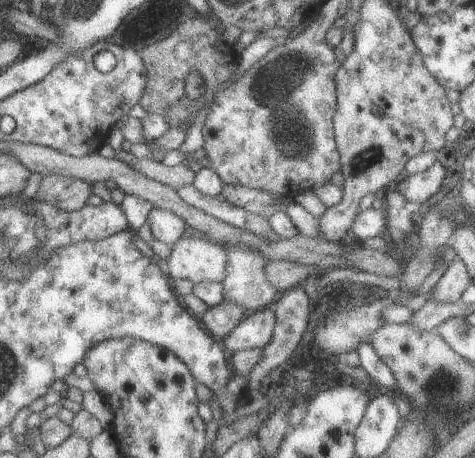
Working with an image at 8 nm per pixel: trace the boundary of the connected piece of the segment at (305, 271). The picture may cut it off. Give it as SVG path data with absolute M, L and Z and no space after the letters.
M272 260L262 268L262 272L266 276L266 282L277 291L278 295L297 284L303 284L313 269L316 269L316 265L298 264L296 260L294 262Z

